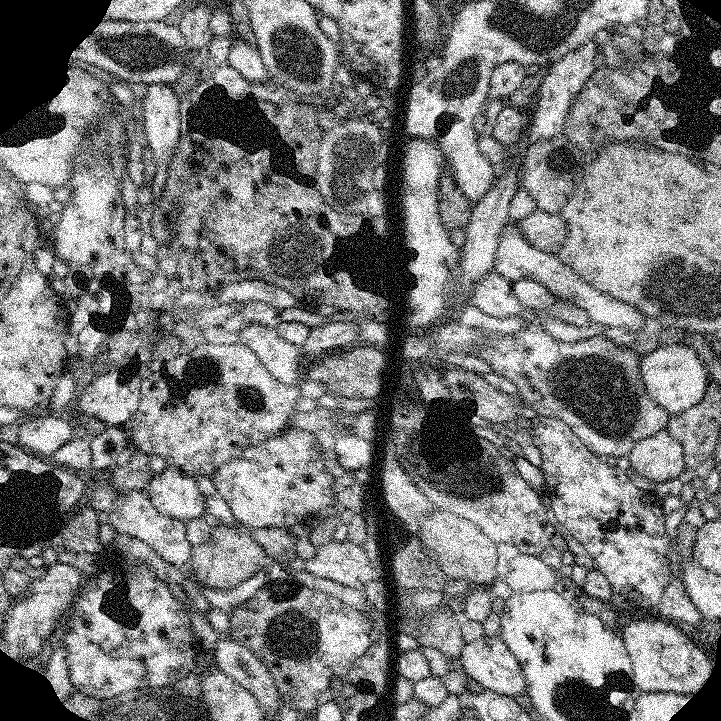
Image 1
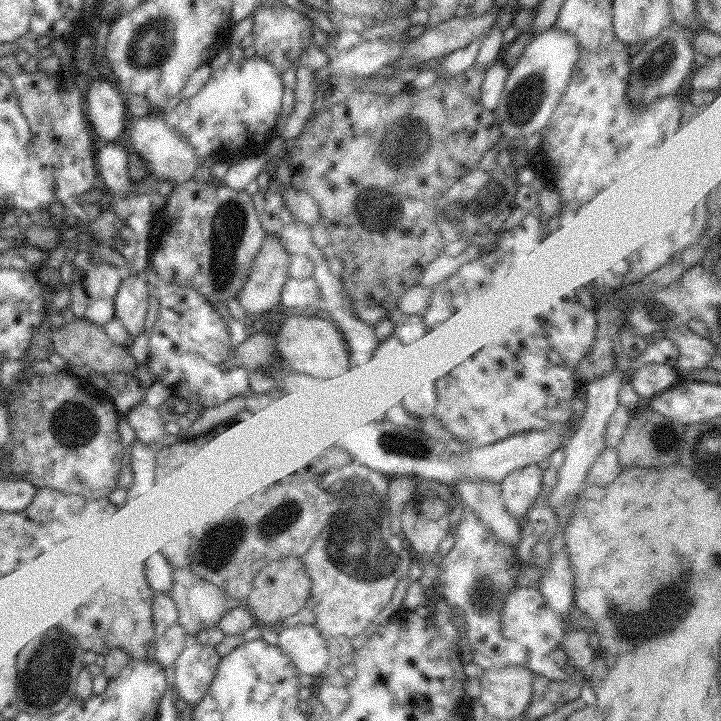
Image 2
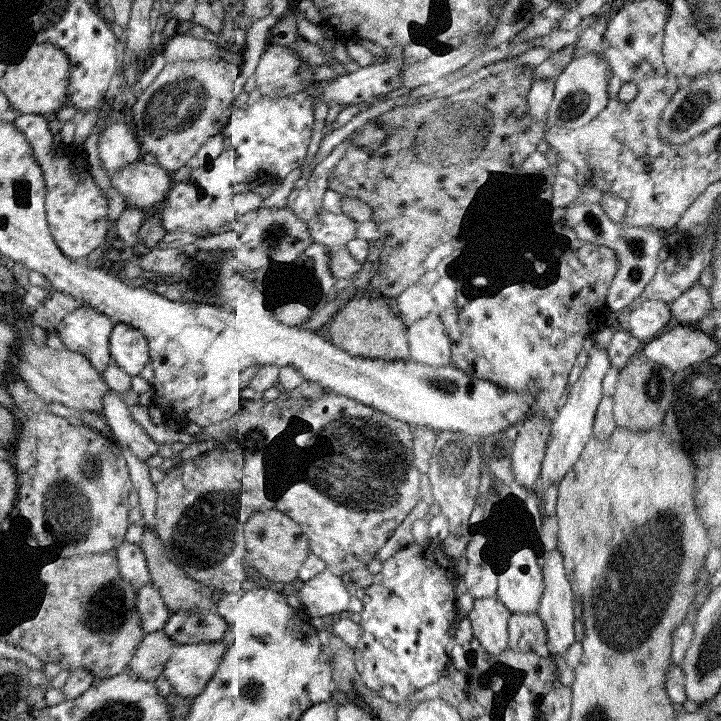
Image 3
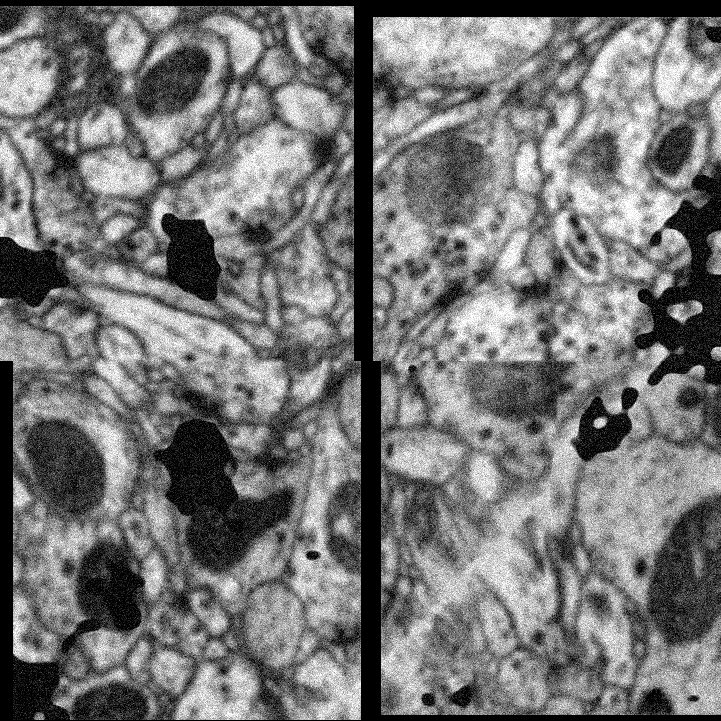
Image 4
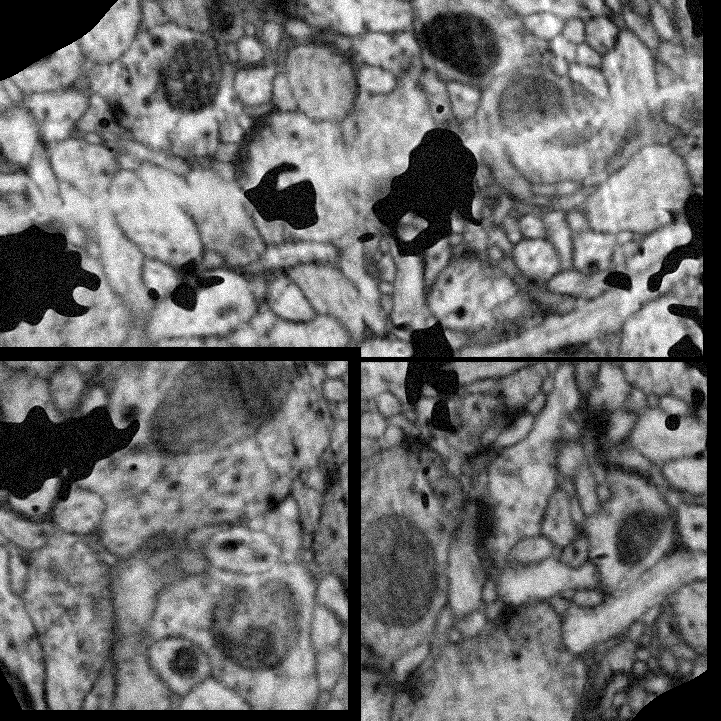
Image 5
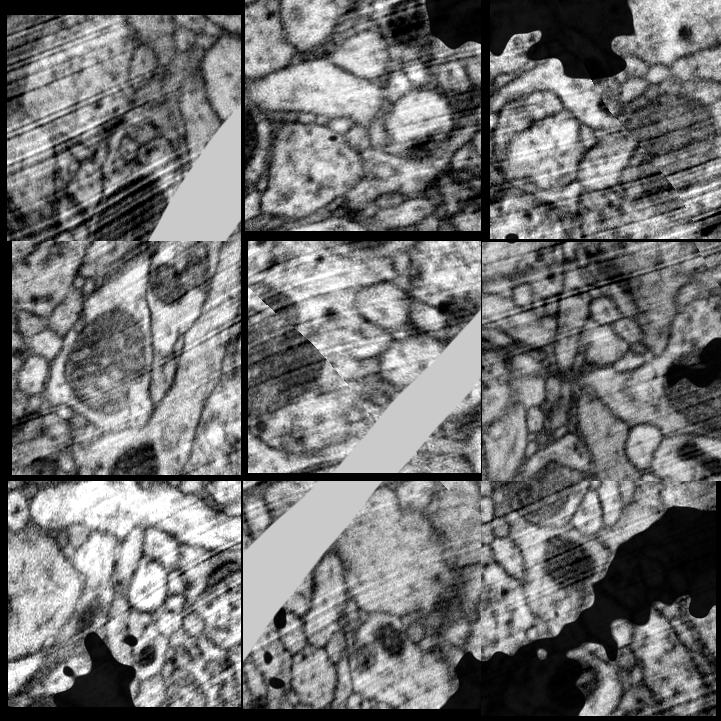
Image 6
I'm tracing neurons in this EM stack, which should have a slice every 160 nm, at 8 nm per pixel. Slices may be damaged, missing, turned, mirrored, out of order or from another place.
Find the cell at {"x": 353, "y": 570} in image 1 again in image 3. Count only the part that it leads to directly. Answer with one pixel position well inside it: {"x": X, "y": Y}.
{"x": 124, "y": 429}

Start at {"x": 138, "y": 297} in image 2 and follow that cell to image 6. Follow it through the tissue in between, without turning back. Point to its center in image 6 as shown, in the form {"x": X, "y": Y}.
{"x": 149, "y": 588}

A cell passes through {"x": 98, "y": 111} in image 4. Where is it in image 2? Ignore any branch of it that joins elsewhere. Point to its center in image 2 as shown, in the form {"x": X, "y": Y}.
{"x": 106, "y": 106}

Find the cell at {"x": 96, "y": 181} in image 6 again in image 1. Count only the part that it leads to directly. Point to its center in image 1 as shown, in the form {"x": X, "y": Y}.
{"x": 528, "y": 573}

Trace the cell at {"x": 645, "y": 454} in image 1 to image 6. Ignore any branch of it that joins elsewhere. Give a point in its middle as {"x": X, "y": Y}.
{"x": 313, "y": 674}

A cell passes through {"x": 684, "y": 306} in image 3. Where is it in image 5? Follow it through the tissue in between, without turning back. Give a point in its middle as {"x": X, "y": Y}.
{"x": 28, "y": 536}

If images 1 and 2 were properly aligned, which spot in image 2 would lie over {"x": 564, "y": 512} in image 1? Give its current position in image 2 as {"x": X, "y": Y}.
{"x": 380, "y": 640}

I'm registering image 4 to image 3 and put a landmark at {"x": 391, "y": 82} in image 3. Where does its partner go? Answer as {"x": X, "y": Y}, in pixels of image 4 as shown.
{"x": 385, "y": 119}

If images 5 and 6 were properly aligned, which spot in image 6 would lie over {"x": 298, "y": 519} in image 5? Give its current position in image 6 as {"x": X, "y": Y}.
{"x": 33, "y": 434}

